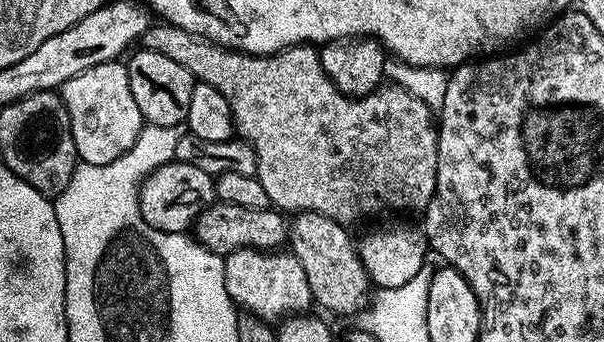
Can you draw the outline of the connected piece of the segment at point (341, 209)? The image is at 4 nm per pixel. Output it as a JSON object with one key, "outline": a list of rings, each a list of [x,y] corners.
{"outline":[[[164,21],[154,22],[141,35],[140,46],[147,51],[163,53],[163,57],[171,57],[183,69],[187,69],[193,75],[194,80],[211,85],[223,93],[227,105],[233,114],[233,126],[236,134],[244,142],[248,143],[250,149],[257,158],[257,179],[267,192],[270,204],[282,213],[296,213],[299,211],[310,211],[311,213],[331,217],[336,223],[352,225],[360,219],[369,219],[372,215],[381,215],[384,211],[417,211],[424,212],[425,206],[431,201],[435,193],[435,181],[437,180],[437,128],[434,114],[429,107],[419,101],[411,93],[407,93],[402,87],[396,85],[381,85],[370,95],[350,97],[345,95],[333,84],[327,72],[321,64],[321,56],[318,48],[313,45],[298,45],[287,47],[276,55],[247,55],[244,51],[234,51],[227,47],[221,47],[218,43],[211,43],[199,35],[191,35]]]}

